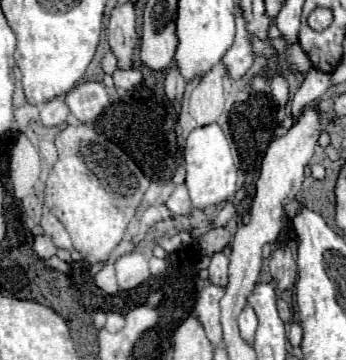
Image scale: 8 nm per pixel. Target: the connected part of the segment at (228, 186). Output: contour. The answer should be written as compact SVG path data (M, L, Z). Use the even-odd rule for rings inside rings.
M217 124L195 128L187 136L185 168L187 168L185 186L189 190L193 208L203 210L207 206L219 205L227 200L233 202L239 190L242 188L245 190L245 173L241 168L240 156L231 131L229 134L225 134ZM235 152L239 160L235 160L237 159Z

